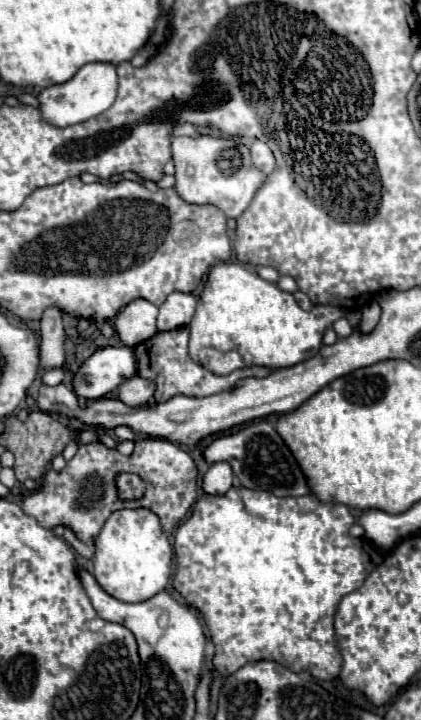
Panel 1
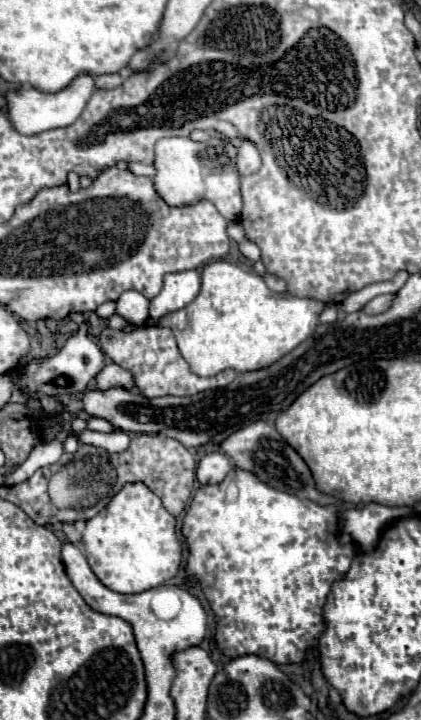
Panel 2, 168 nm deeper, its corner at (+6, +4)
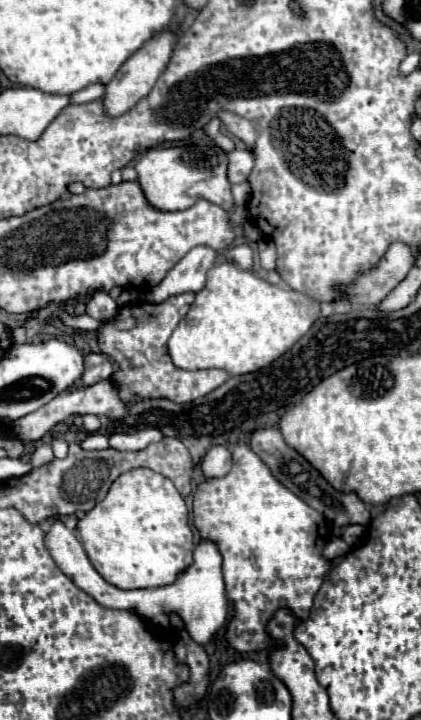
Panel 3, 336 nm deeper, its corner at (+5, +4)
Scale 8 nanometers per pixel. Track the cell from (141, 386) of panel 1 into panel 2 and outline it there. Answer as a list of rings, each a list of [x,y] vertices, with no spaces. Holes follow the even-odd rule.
[[[107,362],[103,366],[103,370],[95,376],[95,382],[97,382],[97,388],[99,390],[107,390],[107,388],[133,388],[135,382],[133,382],[133,376],[129,374],[129,370],[117,366],[115,362]]]

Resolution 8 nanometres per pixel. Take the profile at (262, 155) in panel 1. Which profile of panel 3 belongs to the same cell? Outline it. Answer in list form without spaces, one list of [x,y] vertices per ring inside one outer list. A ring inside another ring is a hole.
[[[236,148],[228,154],[228,180],[232,184],[240,184],[248,178],[254,166],[254,156],[246,148]]]

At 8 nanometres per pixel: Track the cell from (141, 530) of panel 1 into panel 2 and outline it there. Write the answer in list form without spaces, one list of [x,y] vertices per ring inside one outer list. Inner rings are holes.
[[[127,482],[95,518],[85,522],[83,544],[85,544],[85,556],[95,576],[107,588],[119,594],[137,594],[137,592],[145,592],[149,588],[157,588],[165,584],[179,572],[181,558],[183,558],[181,554],[183,548],[177,538],[175,516],[171,516],[165,510],[165,506],[161,504],[161,498],[153,494],[143,482]]]

